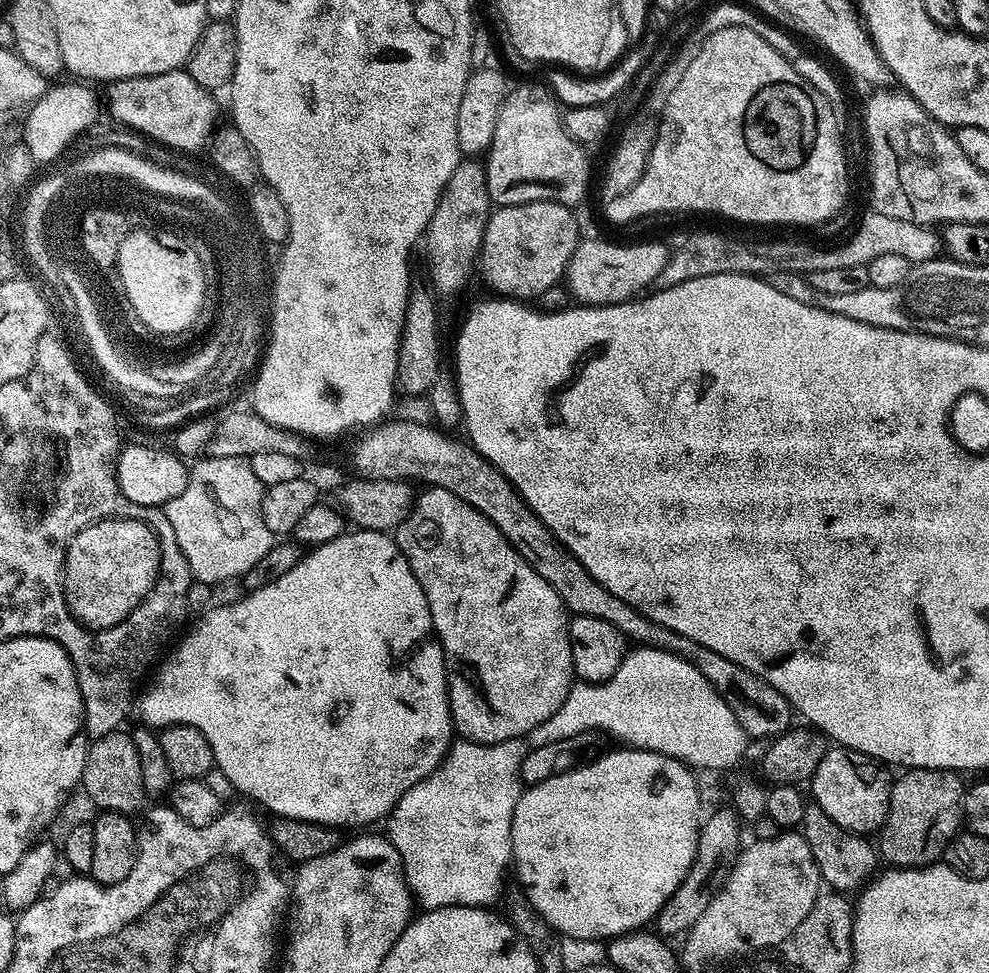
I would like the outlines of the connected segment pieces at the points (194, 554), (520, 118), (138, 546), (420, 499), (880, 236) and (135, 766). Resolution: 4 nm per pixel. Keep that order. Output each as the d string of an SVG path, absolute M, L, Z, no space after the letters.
M208 456L197 459L191 465L186 490L182 490L182 494L178 494L178 498L174 498L169 504L163 505L163 509L166 518L170 518L170 526L174 526L178 546L182 546L182 554L186 554L186 562L190 562L190 570L195 579L216 586L219 585L219 580L232 580L235 576L236 579L243 578L270 551L274 545L274 537L270 530L266 530L266 522L260 509L264 490L264 485L254 478L251 463L245 458Z
M540 84L513 87L504 97L502 110L498 110L498 126L494 126L492 145L486 153L488 164L483 165L493 205L552 200L556 204L576 206L588 192L585 149L566 134L556 97Z
M106 519L82 529L71 540L64 563L64 592L79 622L93 630L113 628L149 597L159 580L160 544L148 524L134 519Z
M428 486L421 492L424 493L421 496L419 493L415 497L408 517L395 528L394 539L402 550L406 562L410 562L410 570L414 570L414 578L418 578L418 582L426 594L426 606L430 610L432 630L435 639L440 641L440 649L444 651L444 667L448 670L448 705L452 711L455 731L463 739L470 740L474 744L497 744L527 737L529 732L542 726L542 722L546 722L546 718L550 718L550 714L554 714L554 710L558 710L558 706L562 706L562 702L566 702L566 694L570 694L572 689L574 683L572 643L568 633L570 613L565 608L560 595L554 590L554 586L550 586L550 582L546 582L546 578L542 578L542 574L535 572L530 566L530 562L526 562L526 558L522 558L522 554L518 554L518 550L514 550L514 546L510 546L510 542L504 537L502 530L498 530L498 526L494 526L494 522L490 522L490 518L486 518L478 510L474 510L474 506L462 502L462 498L450 494L450 490Z
M871 210L865 212L860 225L856 228L856 233L841 248L828 248L825 252L816 252L809 258L806 266L808 272L835 270L841 266L866 266L874 258L886 254L899 254L913 266L923 266L929 260L937 259L941 255L942 236L939 231L922 224L915 224L912 220L902 222L902 218L886 218L886 214L878 214Z
M117 730L89 743L80 784L82 790L94 798L97 809L105 812L133 814L145 807L142 762L138 762L138 750L127 731Z

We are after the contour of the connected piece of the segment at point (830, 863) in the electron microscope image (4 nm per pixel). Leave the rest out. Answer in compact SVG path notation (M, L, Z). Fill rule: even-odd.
M815 804L808 806L800 832L806 838L823 883L833 891L852 894L852 891L856 889L856 891L859 891L862 887L865 887L875 875L877 871L876 860L878 861L878 852L875 845L873 843L871 845L867 841L869 840L867 837L859 833L848 832L844 827L838 826L825 811L822 811Z

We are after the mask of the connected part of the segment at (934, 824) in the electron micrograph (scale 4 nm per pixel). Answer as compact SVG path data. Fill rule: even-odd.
M914 768L908 770L904 777L895 777L888 817L878 833L878 852L881 857L889 860L892 868L927 868L929 864L937 863L944 852L961 831L964 814L964 793L966 784L960 781L961 773L946 768Z

